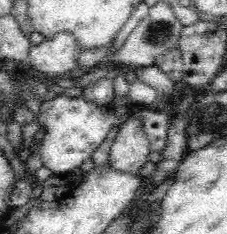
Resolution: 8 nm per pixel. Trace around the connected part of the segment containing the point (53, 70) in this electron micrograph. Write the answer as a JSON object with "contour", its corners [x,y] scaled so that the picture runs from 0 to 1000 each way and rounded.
{"contour":[[[256,137],[220,171],[194,167],[176,188],[141,197],[128,214],[123,256],[154,303],[189,316],[198,329],[282,325],[300,312],[326,321],[335,252],[344,248],[352,205],[339,205],[330,162],[304,137]]]}

